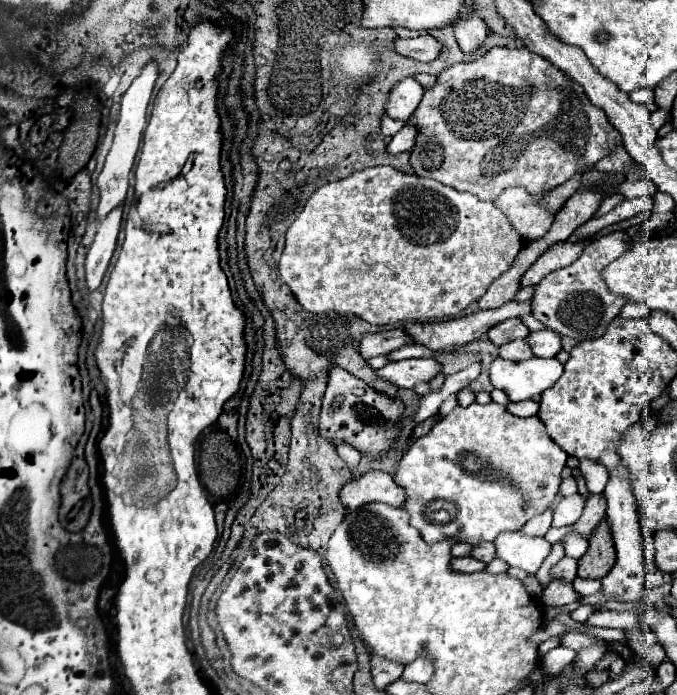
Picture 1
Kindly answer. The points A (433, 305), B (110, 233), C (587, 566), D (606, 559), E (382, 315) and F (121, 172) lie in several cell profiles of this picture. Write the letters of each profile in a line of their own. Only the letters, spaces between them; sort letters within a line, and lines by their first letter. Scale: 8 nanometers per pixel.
A E
B
C D
F

